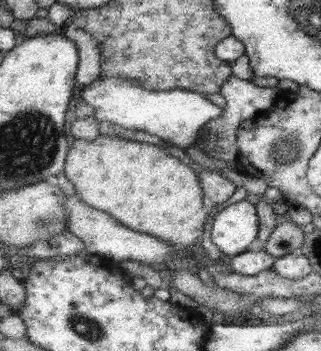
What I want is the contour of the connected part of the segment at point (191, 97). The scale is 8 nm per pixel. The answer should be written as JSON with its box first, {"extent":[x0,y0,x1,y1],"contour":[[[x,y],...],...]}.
{"extent":[83,77,222,149],"contour":[[[102,77],[83,91],[84,101],[96,108],[100,122],[114,122],[122,128],[130,128],[162,138],[170,147],[188,149],[194,145],[200,128],[222,114],[222,108],[208,101],[198,92],[180,88],[174,90],[150,90],[142,88],[136,80]]]}

